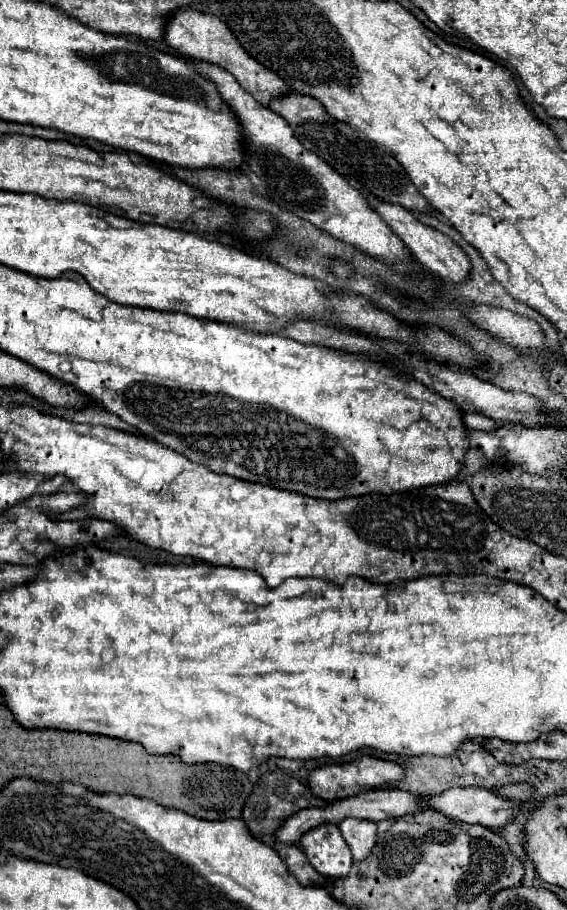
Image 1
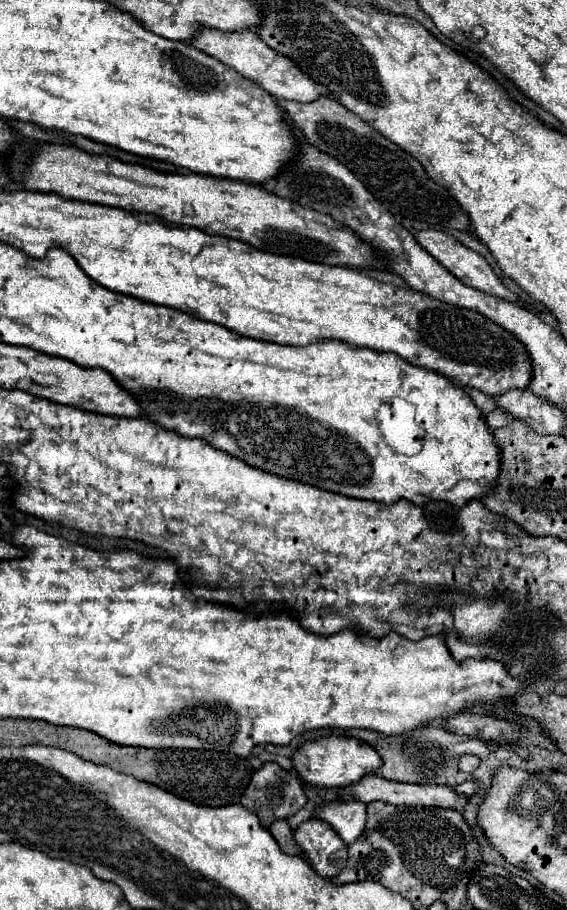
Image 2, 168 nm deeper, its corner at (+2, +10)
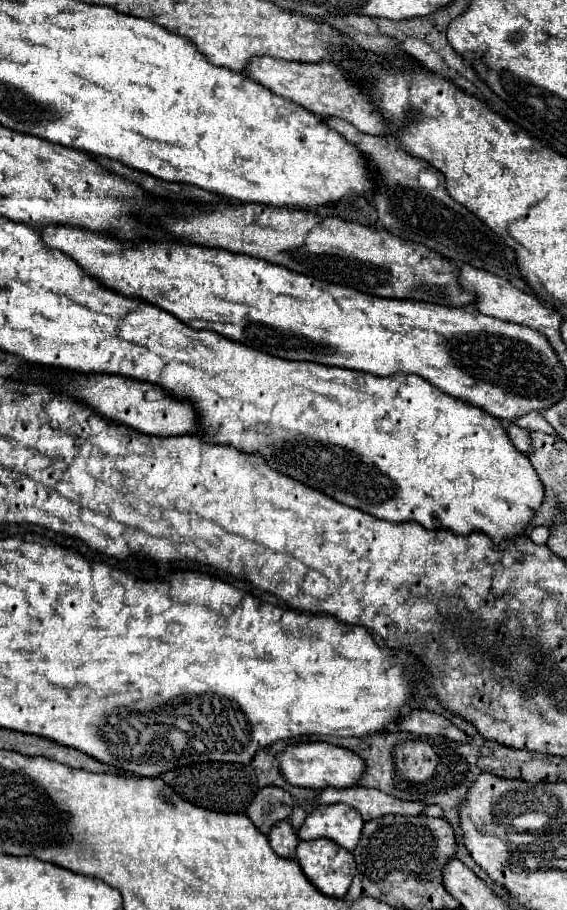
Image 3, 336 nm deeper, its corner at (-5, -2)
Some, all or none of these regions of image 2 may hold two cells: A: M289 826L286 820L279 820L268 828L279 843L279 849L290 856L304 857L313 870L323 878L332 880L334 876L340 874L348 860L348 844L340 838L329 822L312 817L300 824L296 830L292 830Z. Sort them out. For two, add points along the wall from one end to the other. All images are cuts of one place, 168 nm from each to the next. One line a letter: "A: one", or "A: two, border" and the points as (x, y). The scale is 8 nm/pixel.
A: two, border (294, 830), (293, 839), (300, 847), (304, 856)

